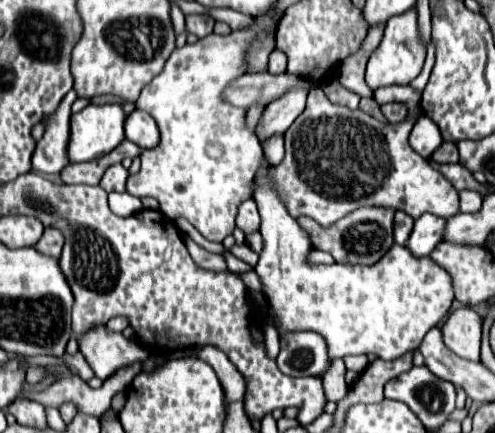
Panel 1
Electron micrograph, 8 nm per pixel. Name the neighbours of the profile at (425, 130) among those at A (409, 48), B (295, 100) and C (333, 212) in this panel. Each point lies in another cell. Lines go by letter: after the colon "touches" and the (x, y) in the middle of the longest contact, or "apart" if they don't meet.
A: apart
B: apart
C: touches (410, 143)

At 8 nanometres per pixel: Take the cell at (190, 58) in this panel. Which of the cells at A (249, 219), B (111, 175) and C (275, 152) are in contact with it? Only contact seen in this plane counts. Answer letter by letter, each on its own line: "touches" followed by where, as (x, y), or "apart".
A: touches (238, 209)
B: touches (125, 182)
C: touches (261, 150)

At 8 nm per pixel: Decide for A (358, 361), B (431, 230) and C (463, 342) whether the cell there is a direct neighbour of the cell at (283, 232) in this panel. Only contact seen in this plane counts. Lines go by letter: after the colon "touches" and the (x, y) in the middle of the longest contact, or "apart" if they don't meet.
A: touches (355, 354)
B: touches (413, 254)
C: touches (446, 317)

